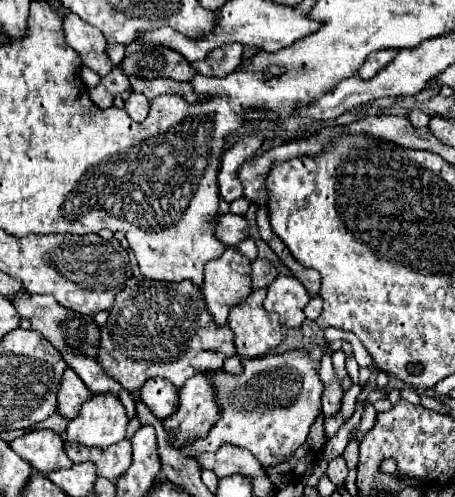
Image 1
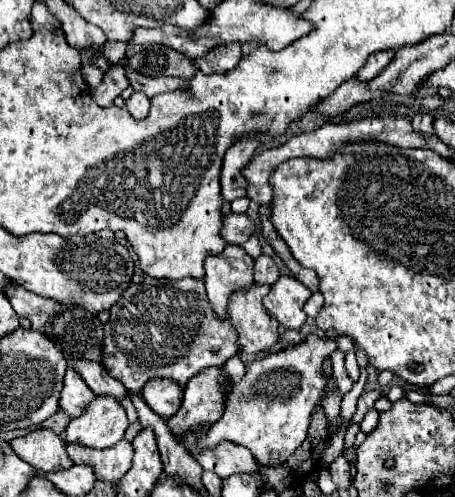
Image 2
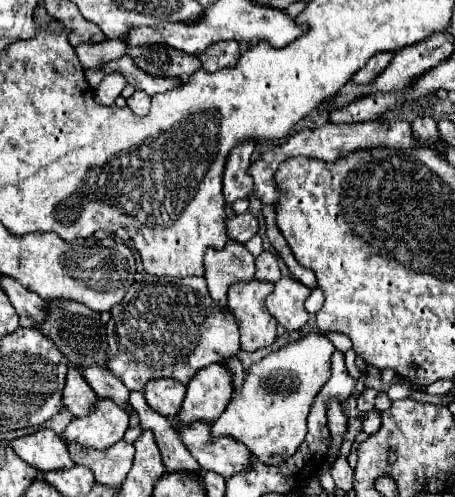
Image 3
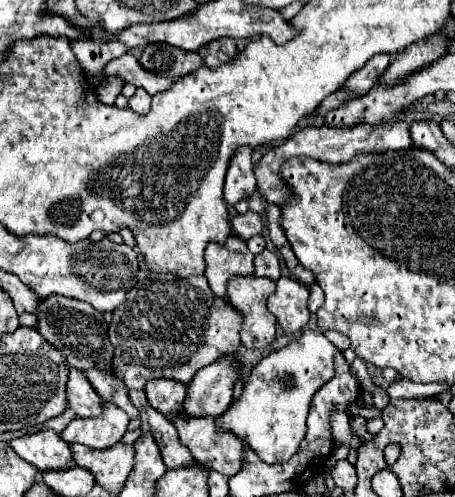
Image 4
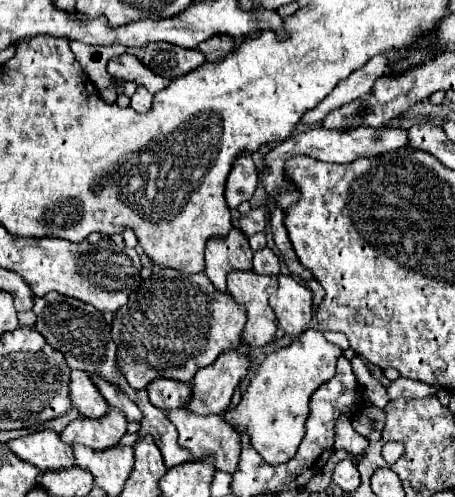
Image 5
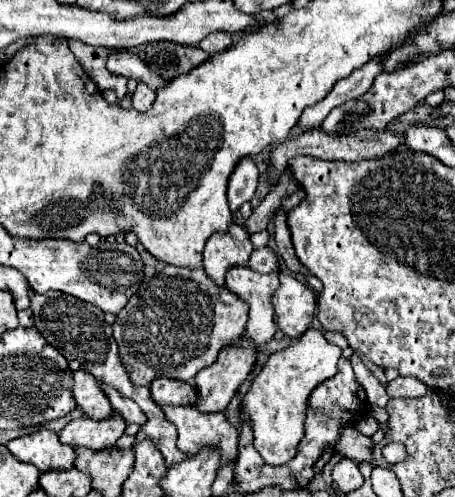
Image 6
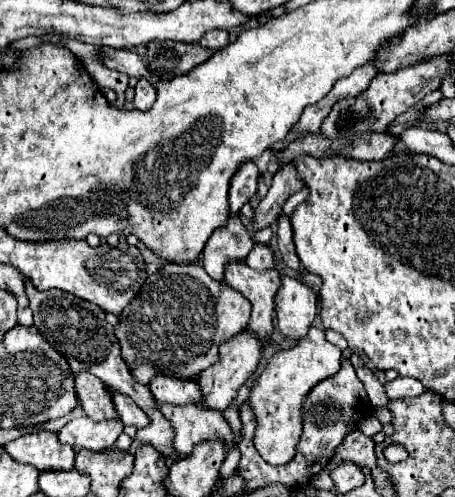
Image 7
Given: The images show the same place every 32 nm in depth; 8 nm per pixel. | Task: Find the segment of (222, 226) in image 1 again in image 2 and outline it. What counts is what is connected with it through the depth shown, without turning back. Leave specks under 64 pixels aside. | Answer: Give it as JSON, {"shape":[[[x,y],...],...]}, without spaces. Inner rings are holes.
{"shape":[[[226,214],[224,224],[220,228],[220,236],[224,236],[226,244],[244,244],[254,232],[254,224],[246,214]]]}

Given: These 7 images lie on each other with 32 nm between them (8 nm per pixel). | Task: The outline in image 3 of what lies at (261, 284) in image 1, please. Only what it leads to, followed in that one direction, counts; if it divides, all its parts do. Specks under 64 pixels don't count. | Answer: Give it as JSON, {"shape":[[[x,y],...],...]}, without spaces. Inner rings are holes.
{"shape":[[[262,252],[256,258],[256,274],[254,274],[254,278],[256,280],[266,280],[266,282],[280,280],[280,268],[278,268],[278,262],[276,262],[274,254]]]}

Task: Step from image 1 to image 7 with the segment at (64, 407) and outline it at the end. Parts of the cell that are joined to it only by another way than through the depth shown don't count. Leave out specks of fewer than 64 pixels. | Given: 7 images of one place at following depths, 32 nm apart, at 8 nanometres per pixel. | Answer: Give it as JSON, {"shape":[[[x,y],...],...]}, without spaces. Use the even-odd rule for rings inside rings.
{"shape":[[[80,372],[76,374],[74,382],[76,382],[74,388],[78,402],[84,408],[86,416],[90,416],[96,422],[102,418],[118,418],[118,412],[112,404],[106,386],[96,376],[88,376],[88,372]]]}

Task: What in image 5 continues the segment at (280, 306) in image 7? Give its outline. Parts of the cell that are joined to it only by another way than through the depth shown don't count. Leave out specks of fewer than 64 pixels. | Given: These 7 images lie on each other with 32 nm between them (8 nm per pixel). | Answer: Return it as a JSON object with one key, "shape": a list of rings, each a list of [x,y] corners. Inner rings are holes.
{"shape":[[[278,276],[278,290],[268,304],[276,314],[278,326],[290,336],[302,334],[312,318],[312,292],[292,276]]]}

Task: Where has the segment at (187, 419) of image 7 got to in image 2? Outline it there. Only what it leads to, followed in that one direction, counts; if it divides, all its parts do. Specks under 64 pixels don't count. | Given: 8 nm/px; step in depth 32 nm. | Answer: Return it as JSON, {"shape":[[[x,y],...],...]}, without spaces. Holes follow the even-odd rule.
{"shape":[[[202,432],[188,434],[184,438],[184,446],[192,452],[192,456],[198,460],[198,464],[204,470],[216,472],[220,478],[228,478],[232,474],[256,474],[258,462],[254,460],[252,452],[248,448],[232,444],[232,442],[220,442],[214,450],[196,450],[196,442],[202,438]]]}

